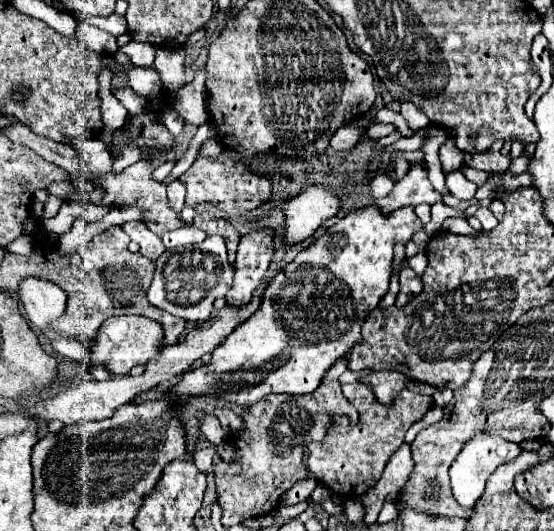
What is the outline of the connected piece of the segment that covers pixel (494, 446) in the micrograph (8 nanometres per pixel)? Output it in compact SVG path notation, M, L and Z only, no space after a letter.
M477 434L473 440L469 440L469 444L465 444L465 448L459 452L459 456L455 458L455 462L449 468L449 476L451 476L451 490L455 500L461 504L461 508L469 510L475 506L477 498L483 494L485 490L485 482L487 478L497 470L497 466L511 462L515 456L519 456L521 446L515 442L507 442L501 436L489 436L489 434Z

